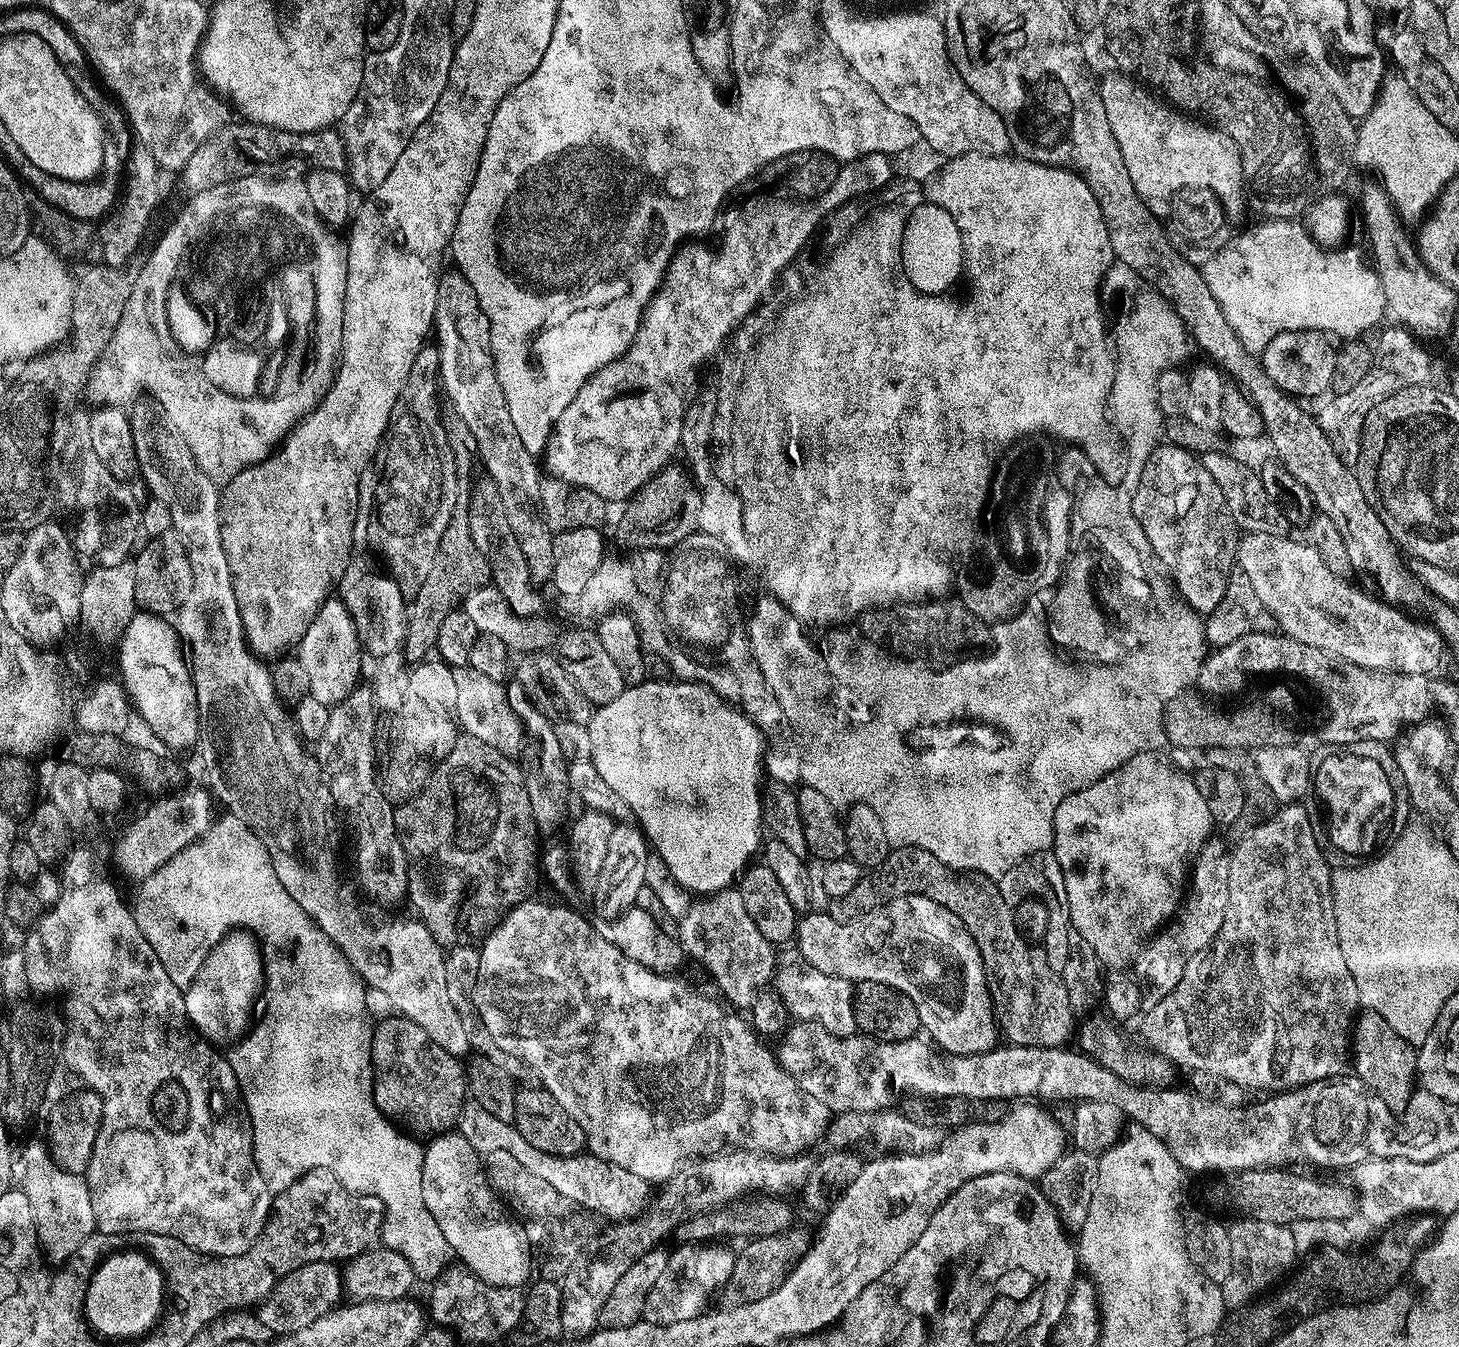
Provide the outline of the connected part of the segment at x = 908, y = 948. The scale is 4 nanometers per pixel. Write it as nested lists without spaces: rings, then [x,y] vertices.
[[[915,894],[897,896],[866,914],[841,920],[833,918],[828,914],[823,916],[820,912],[811,912],[809,911],[807,914],[804,914],[809,914],[809,916],[801,915],[794,929],[794,945],[796,944],[797,950],[800,951],[798,956],[803,963],[810,965],[810,967],[816,970],[822,970],[822,974],[834,974],[838,978],[855,982],[856,984],[878,982],[879,984],[885,984],[887,988],[893,988],[895,992],[899,992],[900,995],[905,996],[912,1003],[920,1019],[920,1028],[923,1031],[928,1031],[932,1035],[933,1042],[938,1047],[945,1048],[948,1054],[951,1054],[953,1057],[976,1056],[979,1052],[990,1052],[993,1048],[997,1047],[998,1025],[992,1007],[992,999],[988,997],[988,980],[984,977],[984,963],[980,957],[978,946],[972,941],[968,931],[960,925],[960,921],[936,900],[931,900],[929,896],[917,896]]]

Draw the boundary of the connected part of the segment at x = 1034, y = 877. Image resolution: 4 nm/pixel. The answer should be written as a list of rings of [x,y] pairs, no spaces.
[[[1045,850],[1028,856],[998,877],[998,887],[1001,898],[1009,906],[1015,906],[1024,900],[1041,900],[1043,902],[1048,911],[1048,921],[1042,947],[1050,964],[1050,970],[1063,973],[1066,958],[1070,958],[1070,934],[1074,929],[1070,918],[1070,906],[1066,898],[1064,879],[1055,855],[1051,851]]]

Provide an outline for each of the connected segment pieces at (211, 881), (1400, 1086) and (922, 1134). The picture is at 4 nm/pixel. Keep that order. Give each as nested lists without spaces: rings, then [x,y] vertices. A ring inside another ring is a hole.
[[[235,818],[227,819],[222,821],[221,824],[219,821],[205,838],[201,838],[196,843],[191,844],[189,848],[183,848],[181,852],[177,852],[174,858],[167,860],[156,872],[150,874],[144,880],[144,883],[149,886],[149,888],[144,888],[143,897],[140,899],[139,915],[144,931],[148,933],[148,936],[152,936],[152,940],[160,940],[160,948],[168,948],[168,940],[172,940],[172,944],[176,944],[176,940],[180,940],[180,948],[188,948],[188,944],[184,944],[184,936],[172,936],[172,932],[188,932],[188,936],[192,936],[192,944],[196,944],[196,948],[200,948],[200,944],[204,944],[204,940],[215,940],[216,943],[219,943],[221,937],[229,930],[251,930],[254,933],[263,953],[262,1006],[264,1002],[264,1010],[260,1020],[258,1018],[249,1029],[249,1032],[229,1049],[231,1052],[228,1065],[239,1095],[241,1092],[244,1096],[244,1108],[250,1124],[250,1126],[248,1125],[248,1133],[251,1158],[255,1171],[264,1184],[278,1194],[288,1189],[306,1172],[317,1171],[318,1169],[330,1172],[346,1190],[352,1190],[355,1185],[360,1187],[362,1192],[360,1194],[363,1197],[375,1198],[384,1206],[384,1220],[380,1223],[378,1235],[381,1241],[384,1239],[382,1241],[383,1247],[402,1254],[402,1258],[406,1258],[410,1267],[416,1271],[417,1277],[429,1276],[429,1278],[435,1278],[442,1271],[436,1267],[436,1264],[444,1268],[449,1263],[449,1260],[444,1256],[444,1246],[447,1242],[446,1238],[442,1238],[442,1230],[438,1230],[434,1218],[426,1210],[424,1199],[421,1196],[420,1162],[422,1158],[420,1146],[417,1146],[419,1143],[407,1133],[400,1131],[393,1121],[382,1115],[373,1102],[370,1059],[372,1026],[370,1022],[368,1024],[364,1021],[364,1011],[368,1008],[367,1002],[364,1001],[365,985],[350,967],[348,961],[345,960],[344,953],[331,940],[322,938],[321,929],[316,926],[312,917],[308,916],[302,906],[298,902],[294,902],[294,898],[280,885],[272,869],[270,858],[260,844],[259,838],[239,820]]]
[[[1364,1010],[1359,1013],[1358,1019],[1355,1021],[1354,1031],[1350,1037],[1350,1052],[1354,1057],[1355,1075],[1360,1077],[1361,1082],[1363,1082],[1375,1096],[1382,1098],[1382,1102],[1386,1102],[1388,1108],[1403,1110],[1408,1104],[1408,1099],[1412,1096],[1414,1085],[1418,1080],[1416,1070],[1417,1049],[1408,1045],[1407,1042],[1400,1039],[1399,1036],[1393,1034],[1384,1024],[1384,1019],[1376,1012]]]
[[[885,1110],[883,1112],[841,1112],[833,1115],[828,1122],[828,1130],[824,1133],[823,1143],[828,1143],[827,1147],[832,1150],[843,1150],[845,1152],[855,1152],[860,1158],[875,1158],[878,1156],[891,1156],[893,1154],[918,1154],[929,1152],[931,1148],[936,1148],[942,1139],[942,1132],[939,1128],[933,1128],[931,1123],[921,1122],[909,1118],[903,1111]]]

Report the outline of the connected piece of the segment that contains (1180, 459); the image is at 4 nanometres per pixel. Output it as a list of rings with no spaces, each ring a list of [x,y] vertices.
[[[1161,443],[1154,454],[1146,458],[1146,466],[1143,467],[1142,478],[1133,498],[1132,516],[1142,526],[1179,595],[1197,612],[1212,612],[1214,606],[1222,602],[1222,594],[1226,594],[1226,582],[1238,560],[1238,525],[1230,514],[1222,486],[1214,482],[1203,459],[1197,453],[1187,452],[1185,448]]]

